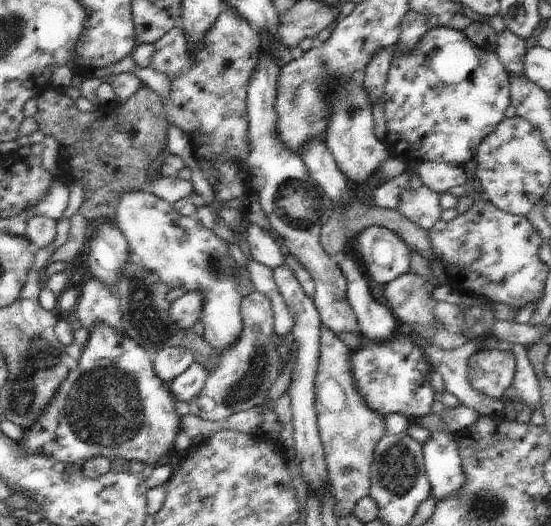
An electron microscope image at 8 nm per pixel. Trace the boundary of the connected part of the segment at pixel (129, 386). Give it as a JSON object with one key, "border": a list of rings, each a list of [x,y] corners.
{"border":[[[95,324],[91,328],[91,336],[87,346],[81,352],[81,358],[73,372],[65,378],[49,408],[35,426],[25,430],[23,440],[19,442],[29,454],[47,454],[51,458],[61,460],[63,464],[85,464],[89,458],[105,456],[109,460],[123,458],[129,460],[135,468],[141,464],[153,464],[155,468],[169,462],[165,452],[173,454],[173,438],[177,436],[179,416],[175,412],[175,400],[171,394],[171,386],[165,384],[153,368],[153,362],[145,354],[135,340],[115,332],[107,324]]]}

